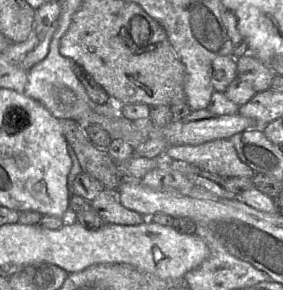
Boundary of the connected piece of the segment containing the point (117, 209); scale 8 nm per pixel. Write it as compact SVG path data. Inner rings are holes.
M103 190L90 203L105 223L139 225L147 219L143 215L123 206L118 200L116 192Z

